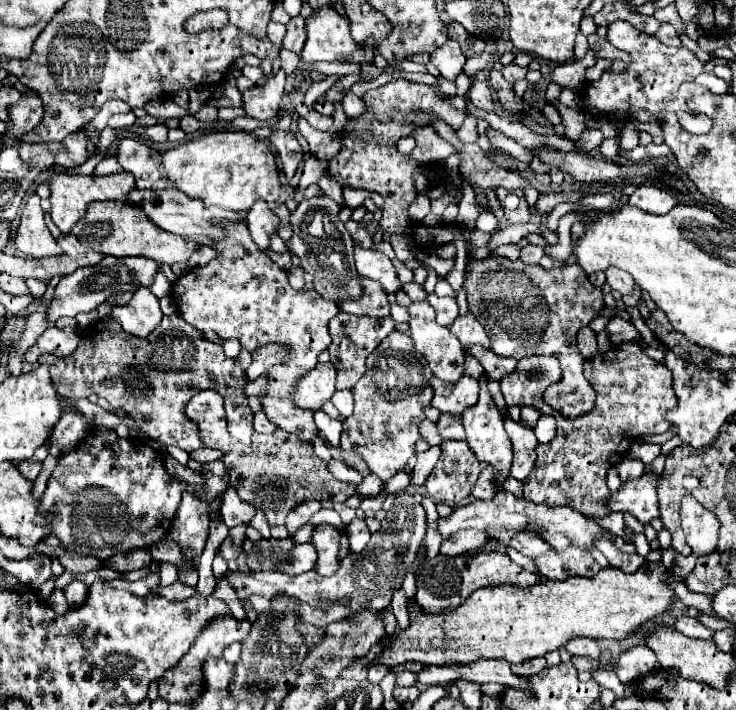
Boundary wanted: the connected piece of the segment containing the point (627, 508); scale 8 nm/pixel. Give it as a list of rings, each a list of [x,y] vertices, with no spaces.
[[[644,472],[640,478],[622,482],[618,492],[610,492],[606,498],[606,506],[610,512],[630,512],[642,524],[658,518],[658,500],[656,500],[658,476],[652,472]]]

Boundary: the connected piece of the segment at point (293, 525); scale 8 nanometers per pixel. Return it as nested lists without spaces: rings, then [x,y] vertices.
[[[312,500],[312,502],[304,502],[304,504],[300,504],[296,510],[292,510],[292,512],[288,514],[288,518],[286,518],[286,528],[288,528],[288,532],[294,534],[298,528],[302,528],[302,526],[312,518],[312,514],[316,514],[320,508],[322,508],[320,502]]]

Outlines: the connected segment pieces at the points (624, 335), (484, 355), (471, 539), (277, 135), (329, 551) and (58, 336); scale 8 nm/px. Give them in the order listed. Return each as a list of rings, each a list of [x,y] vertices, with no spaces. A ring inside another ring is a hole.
[[[614,316],[608,320],[606,324],[606,332],[608,332],[608,338],[612,344],[620,344],[620,342],[636,342],[640,338],[638,330],[634,328],[632,322],[626,322],[624,318],[620,316]]]
[[[472,346],[470,354],[482,364],[484,374],[488,380],[502,380],[506,374],[512,374],[516,368],[514,358],[496,356],[492,350],[484,350],[482,346]]]
[[[466,530],[466,532],[454,532],[454,536],[446,538],[440,546],[440,554],[446,556],[462,556],[468,550],[480,548],[482,544],[488,542],[488,536],[484,532],[476,530]]]
[[[272,128],[272,134],[268,138],[274,148],[280,152],[280,166],[282,166],[282,174],[286,176],[286,180],[290,180],[296,172],[296,166],[298,162],[302,160],[304,156],[304,150],[302,146],[298,144],[296,140],[296,134],[290,132],[290,130],[278,130],[278,128]]]
[[[320,524],[314,530],[312,542],[316,546],[318,552],[318,564],[316,564],[316,572],[322,576],[330,576],[338,570],[340,560],[338,560],[338,548],[340,548],[340,532],[330,526],[330,524]]]
[[[50,326],[42,332],[42,336],[36,340],[32,348],[28,348],[24,362],[34,364],[42,354],[54,354],[56,358],[70,356],[80,342],[80,336],[76,328],[56,328]]]

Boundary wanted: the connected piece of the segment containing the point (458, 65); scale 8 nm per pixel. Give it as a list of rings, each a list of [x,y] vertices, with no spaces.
[[[448,40],[442,48],[438,48],[432,54],[430,62],[440,70],[440,74],[446,80],[456,80],[456,76],[462,72],[464,64],[466,64],[466,56],[462,54],[456,40]]]

